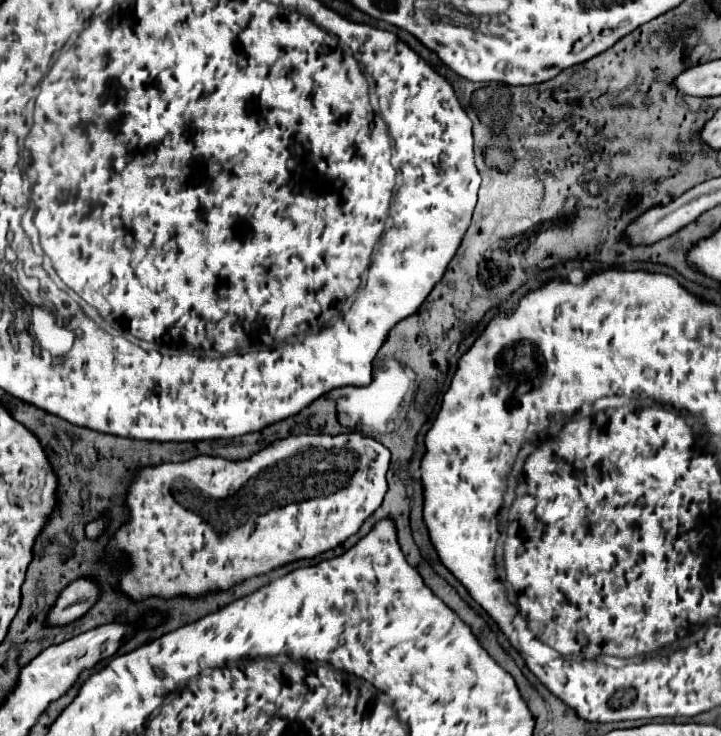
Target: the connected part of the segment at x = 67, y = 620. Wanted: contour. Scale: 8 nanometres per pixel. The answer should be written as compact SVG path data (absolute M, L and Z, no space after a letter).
M81 578L69 584L55 600L51 612L47 612L47 626L71 624L81 618L99 598L99 588L93 580Z

